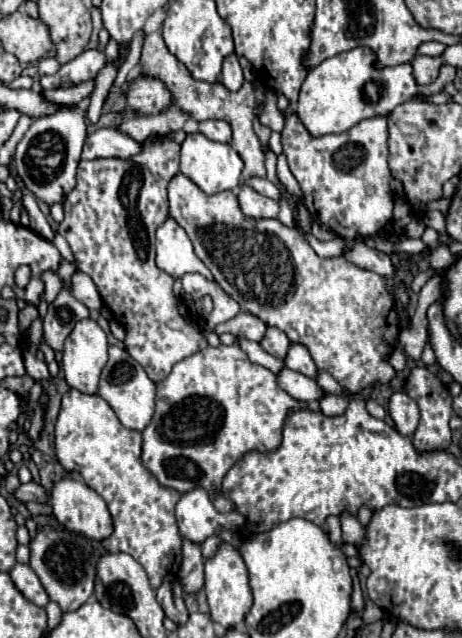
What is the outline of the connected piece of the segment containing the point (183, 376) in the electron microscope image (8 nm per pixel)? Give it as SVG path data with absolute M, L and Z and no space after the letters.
M239 345L205 347L195 355L175 363L169 377L157 383L155 415L147 425L147 429L143 431L143 451L141 451L143 465L147 467L147 471L151 471L151 475L155 475L155 479L163 487L177 489L179 493L187 493L197 485L205 487L215 503L215 509L219 513L229 513L235 507L229 499L223 497L219 489L225 473L245 453L253 449L259 451L277 449L281 445L281 431L283 431L283 421L287 417L287 411L299 407L309 407L317 411L319 403L295 401L277 385L275 375L265 367L251 363L247 355L243 355L243 349Z

